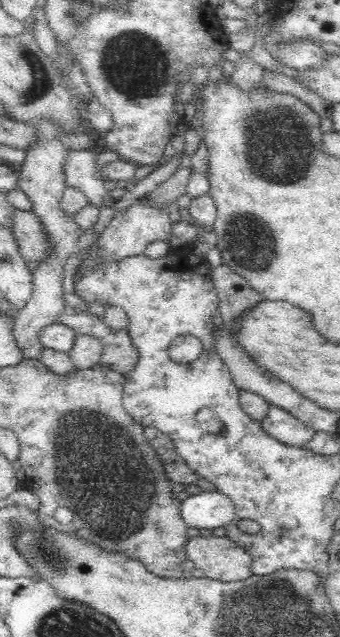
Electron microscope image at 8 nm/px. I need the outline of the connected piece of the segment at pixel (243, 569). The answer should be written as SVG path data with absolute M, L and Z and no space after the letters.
M193 537L186 545L186 555L205 576L227 582L244 581L253 576L253 557L232 538Z

